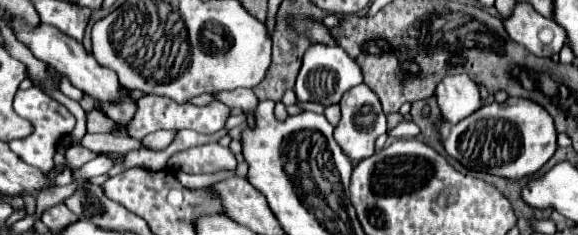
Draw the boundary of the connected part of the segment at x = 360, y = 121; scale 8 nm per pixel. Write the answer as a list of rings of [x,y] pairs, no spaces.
[[[357,85],[349,93],[345,93],[339,105],[341,105],[343,117],[335,127],[335,141],[341,145],[343,153],[349,157],[351,163],[359,163],[375,153],[375,139],[387,131],[385,113],[381,109],[379,99],[375,97],[375,93],[367,89],[367,85]]]

